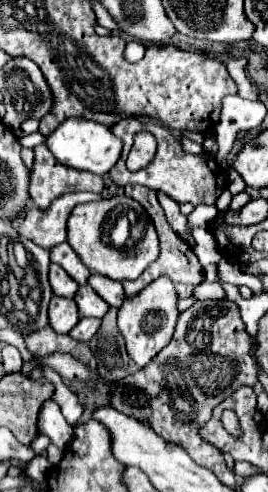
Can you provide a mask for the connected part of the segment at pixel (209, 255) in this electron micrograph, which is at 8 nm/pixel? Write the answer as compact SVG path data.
M205 227L193 229L193 239L195 239L195 249L201 253L197 257L199 257L199 261L201 261L203 267L205 265L215 265L215 263L221 261L221 257L217 255L219 253L217 243L215 243L215 239L213 239L213 235L211 235L209 229L205 229Z

